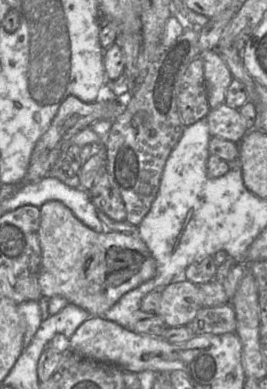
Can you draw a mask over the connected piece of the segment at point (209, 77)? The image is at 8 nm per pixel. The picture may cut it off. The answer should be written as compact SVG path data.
M217 50L203 51L199 57L203 60L208 103L211 109L215 109L225 103L233 76Z

